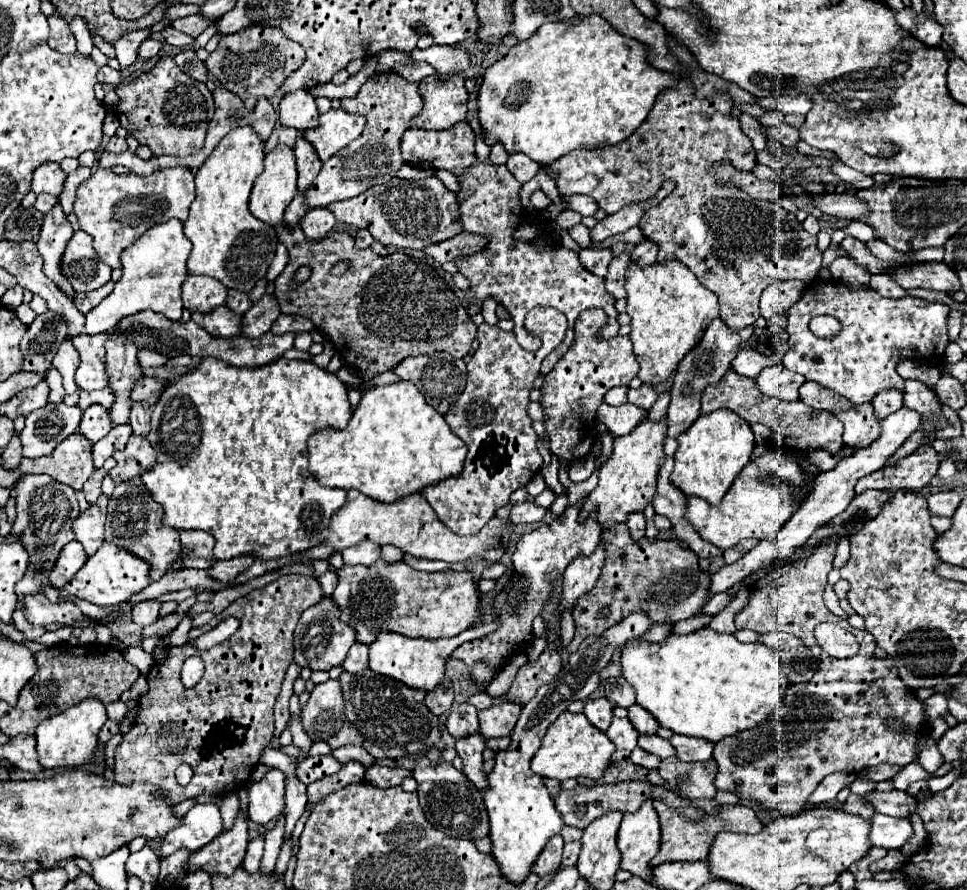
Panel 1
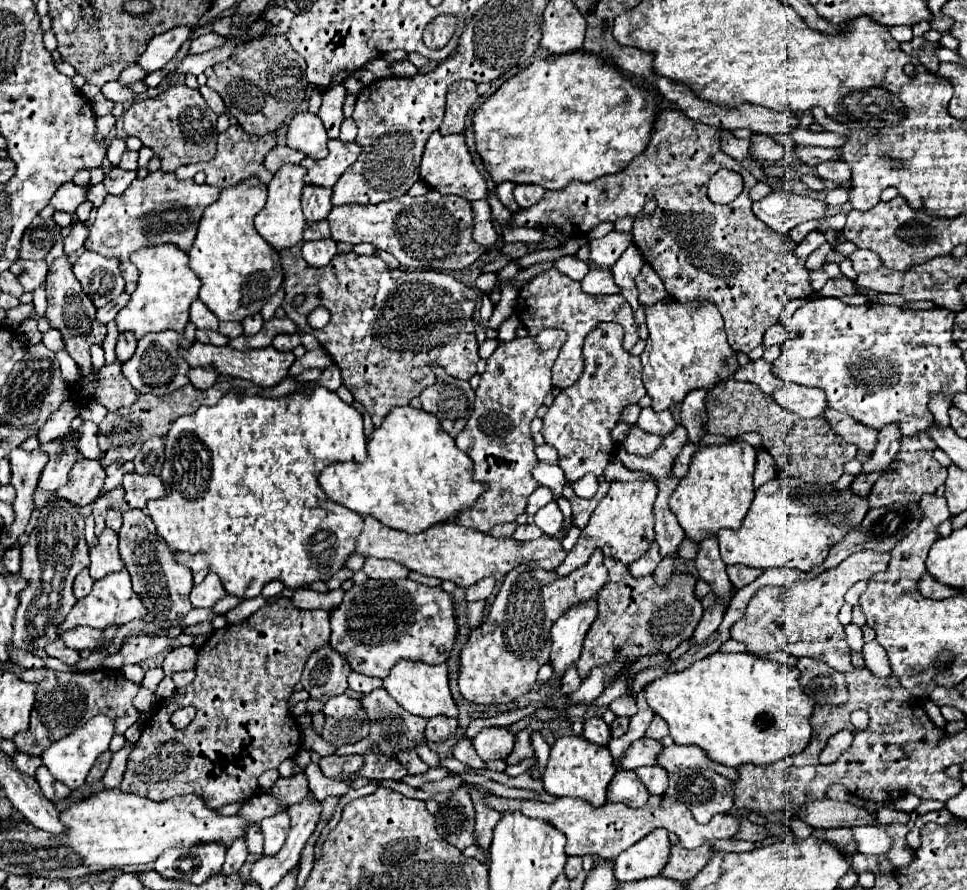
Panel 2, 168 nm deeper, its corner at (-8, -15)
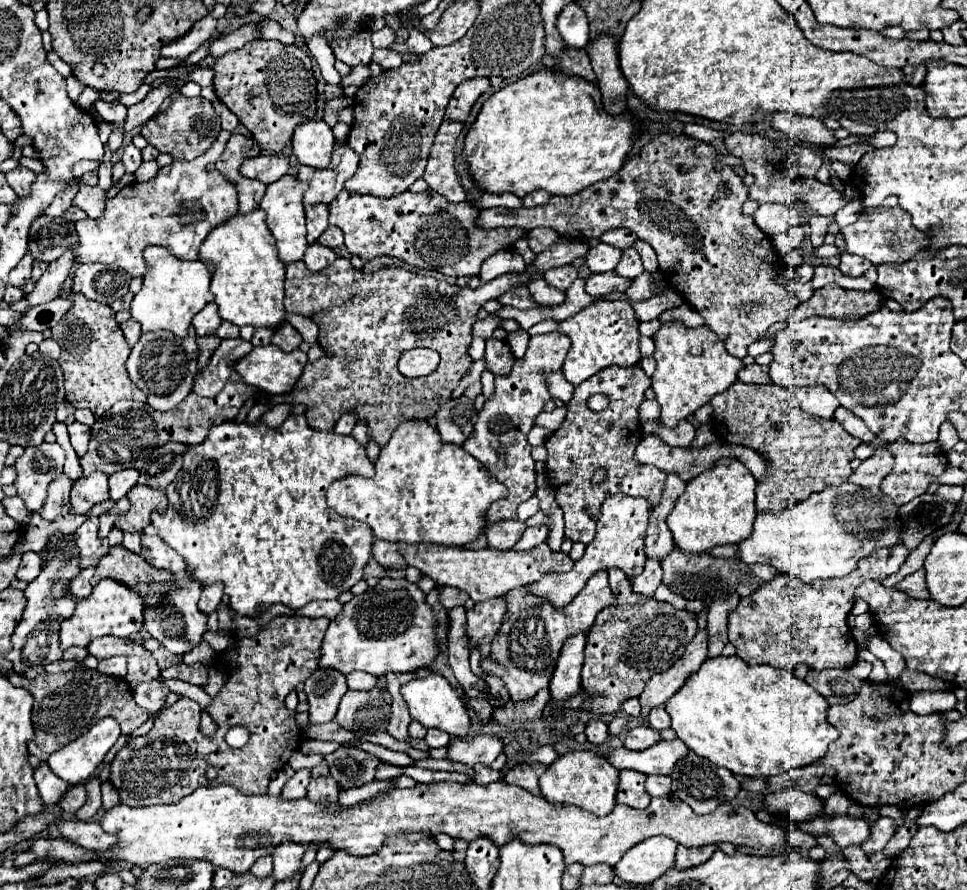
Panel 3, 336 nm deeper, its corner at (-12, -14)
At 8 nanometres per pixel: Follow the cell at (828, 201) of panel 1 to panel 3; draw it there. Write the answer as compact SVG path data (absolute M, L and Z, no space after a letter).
M779 203L759 205L751 217L755 225L769 237L783 233L799 223L799 213L793 207L779 207Z

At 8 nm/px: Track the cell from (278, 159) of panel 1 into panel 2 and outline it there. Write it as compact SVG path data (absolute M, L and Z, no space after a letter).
M283 164L275 172L273 180L269 182L269 198L267 198L265 208L255 216L255 228L275 250L291 248L303 242L303 228L307 226L303 212L301 212L301 190L305 186L303 176L305 172L299 164Z

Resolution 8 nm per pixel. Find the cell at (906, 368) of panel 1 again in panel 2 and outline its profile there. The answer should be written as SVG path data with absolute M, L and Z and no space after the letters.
M933 396L931 398L929 410L931 410L931 414L933 414L933 418L935 418L935 422L939 426L949 426L949 416L947 416L949 406L951 406L951 402L945 400L945 398L941 398L941 396Z

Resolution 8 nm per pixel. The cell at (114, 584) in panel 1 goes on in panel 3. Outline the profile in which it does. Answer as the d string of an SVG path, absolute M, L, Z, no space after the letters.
M103 579L93 587L93 593L89 599L83 599L77 603L73 615L65 619L59 627L59 647L61 651L67 651L73 645L87 647L93 639L115 635L115 637L131 637L143 627L143 601L133 591L127 591L121 583L115 583L113 579Z

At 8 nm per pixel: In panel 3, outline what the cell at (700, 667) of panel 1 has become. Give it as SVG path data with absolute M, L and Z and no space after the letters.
M737 655L733 657L715 657L715 659L707 659L701 669L679 689L679 693L675 693L667 703L665 703L665 709L671 717L671 727L677 731L677 737L691 749L695 751L699 757L705 757L709 759L711 763L719 765L719 767L725 767L729 769L731 773L735 775L741 775L741 777L773 777L773 775L781 775L785 771L791 771L791 769L797 769L797 767L805 767L817 759L821 759L825 753L827 753L827 745L831 741L835 741L839 737L839 731L827 721L827 709L829 709L829 703L823 695L819 695L811 685L807 685L805 681L797 679L791 671L787 669L775 669L771 665L747 665L743 663L743 659L739 659Z

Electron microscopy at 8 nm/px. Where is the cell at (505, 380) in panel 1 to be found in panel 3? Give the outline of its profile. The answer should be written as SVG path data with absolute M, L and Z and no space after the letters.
M561 331L533 335L525 359L515 361L511 375L505 375L503 379L495 377L495 393L485 403L471 437L463 445L463 449L469 455L473 455L485 469L491 471L491 475L499 483L503 483L509 489L507 499L501 499L499 503L491 505L491 511L487 513L489 525L507 519L517 519L519 503L535 495L537 489L535 461L531 457L531 445L527 443L527 433L531 431L533 421L541 413L543 405L551 399L545 385L545 375L555 369L561 369L567 351L569 351L569 337L563 335Z

